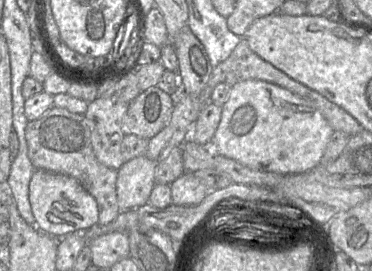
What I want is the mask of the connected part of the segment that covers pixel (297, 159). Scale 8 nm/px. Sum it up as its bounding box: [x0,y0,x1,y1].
[211,79,334,175]

